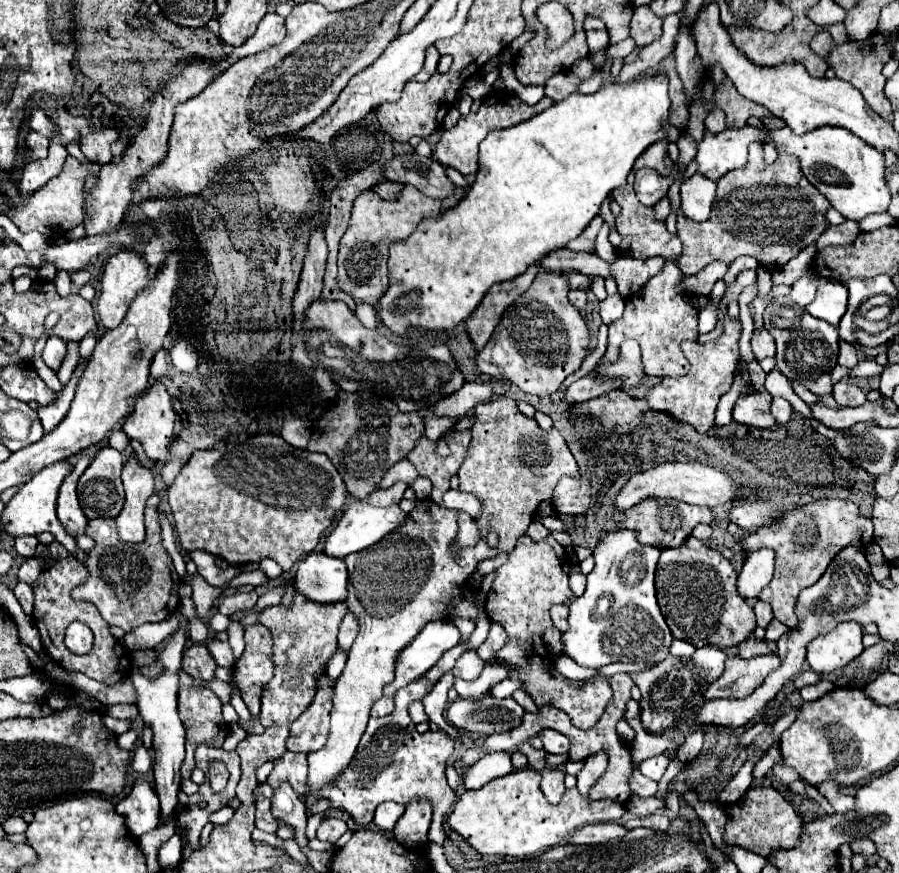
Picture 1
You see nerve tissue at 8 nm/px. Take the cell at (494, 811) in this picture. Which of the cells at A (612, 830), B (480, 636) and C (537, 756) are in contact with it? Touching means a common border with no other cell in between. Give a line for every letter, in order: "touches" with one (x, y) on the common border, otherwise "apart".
A: touches (588, 824)
B: touches (451, 808)
C: touches (533, 769)

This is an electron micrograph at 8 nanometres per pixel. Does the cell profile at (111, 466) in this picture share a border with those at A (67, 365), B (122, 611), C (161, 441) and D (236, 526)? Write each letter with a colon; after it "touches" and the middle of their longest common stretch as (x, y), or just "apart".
A: apart
B: touches (101, 518)
C: apart
D: apart

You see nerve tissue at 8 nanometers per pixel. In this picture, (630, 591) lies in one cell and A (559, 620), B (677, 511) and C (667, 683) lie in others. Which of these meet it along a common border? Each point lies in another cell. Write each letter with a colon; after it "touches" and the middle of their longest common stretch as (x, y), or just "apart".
A: touches (567, 619)
B: touches (638, 539)
C: touches (661, 661)

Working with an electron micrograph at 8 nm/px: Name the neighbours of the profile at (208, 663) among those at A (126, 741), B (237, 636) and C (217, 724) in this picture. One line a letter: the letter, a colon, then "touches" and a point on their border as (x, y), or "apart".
A: apart
B: apart
C: touches (188, 674)

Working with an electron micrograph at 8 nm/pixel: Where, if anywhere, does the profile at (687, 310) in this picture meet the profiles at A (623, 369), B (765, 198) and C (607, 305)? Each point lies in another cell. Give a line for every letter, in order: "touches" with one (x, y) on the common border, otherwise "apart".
A: touches (620, 354)
B: touches (680, 269)
C: touches (621, 315)

